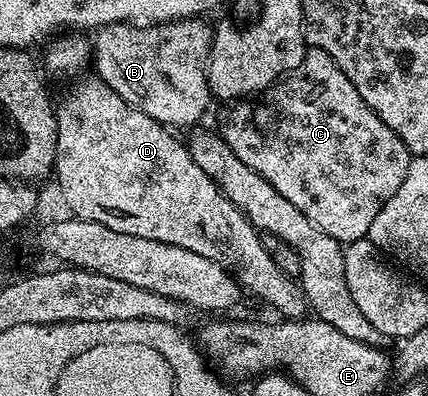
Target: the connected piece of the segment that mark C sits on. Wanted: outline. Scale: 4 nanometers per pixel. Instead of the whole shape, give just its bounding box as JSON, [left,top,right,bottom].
[223,47,411,245]

